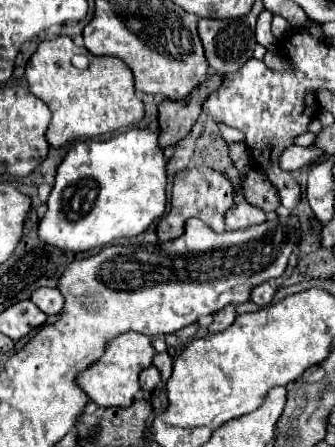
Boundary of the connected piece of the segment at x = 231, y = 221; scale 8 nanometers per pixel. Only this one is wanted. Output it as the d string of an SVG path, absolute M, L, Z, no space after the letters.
M238 201L234 209L226 213L226 227L232 229L246 229L252 225L260 225L266 219L266 213L260 207L254 207L246 201Z

